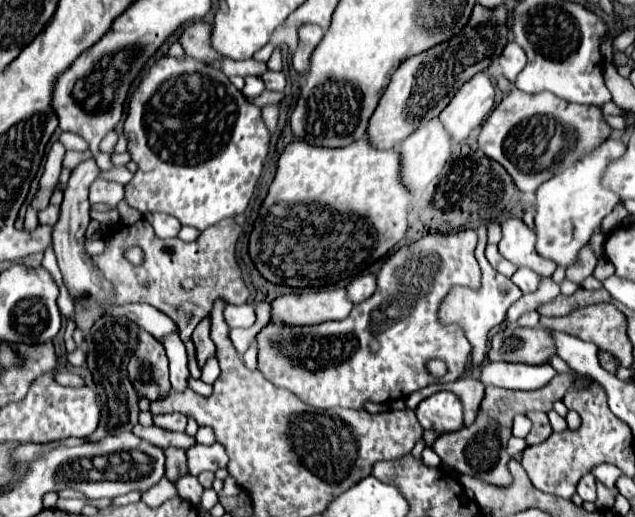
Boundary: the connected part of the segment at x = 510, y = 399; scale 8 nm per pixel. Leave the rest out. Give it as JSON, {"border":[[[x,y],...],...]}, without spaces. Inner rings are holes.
{"border":[[[555,375],[549,385],[537,391],[509,391],[501,387],[487,387],[485,399],[481,403],[481,411],[471,427],[463,427],[455,433],[445,433],[433,443],[433,451],[441,457],[441,463],[455,469],[457,473],[471,475],[475,479],[481,479],[495,487],[509,487],[513,483],[513,477],[507,469],[507,461],[511,459],[505,451],[507,441],[511,437],[511,423],[513,417],[527,411],[545,411],[549,413],[553,409],[553,403],[563,399],[565,391],[571,385],[571,375]],[[479,459],[481,459],[481,473],[479,473]]]}

